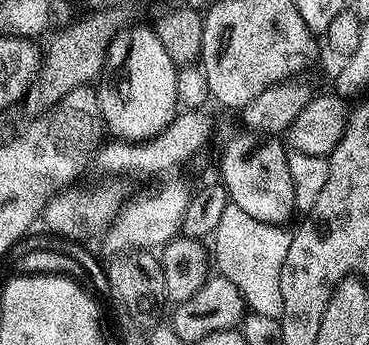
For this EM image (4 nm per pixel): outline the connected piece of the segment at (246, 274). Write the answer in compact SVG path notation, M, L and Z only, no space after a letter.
M228 204L224 208L222 215L220 215L220 224L216 224L216 228L214 229L212 235L212 243L214 242L214 246L212 245L213 269L217 271L221 277L232 280L232 284L236 284L236 288L240 288L242 298L245 300L247 307L249 307L253 313L259 314L260 316L281 319L282 313L284 312L284 300L280 297L280 268L284 268L284 256L288 256L288 244L292 244L292 233L289 229L286 229L287 227L285 225L273 226L264 220L256 220L256 216L248 216L248 212L244 212L244 208L240 208L239 206L233 204Z

